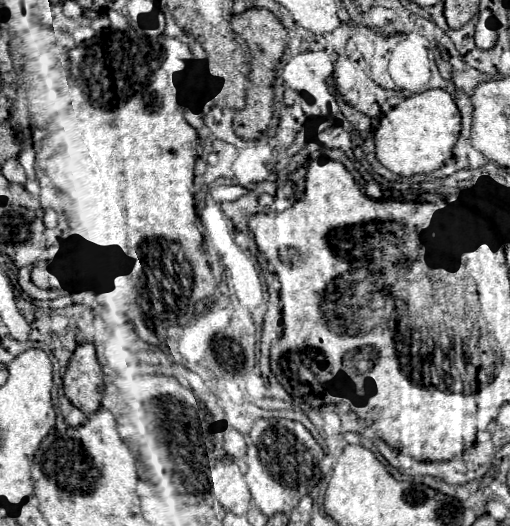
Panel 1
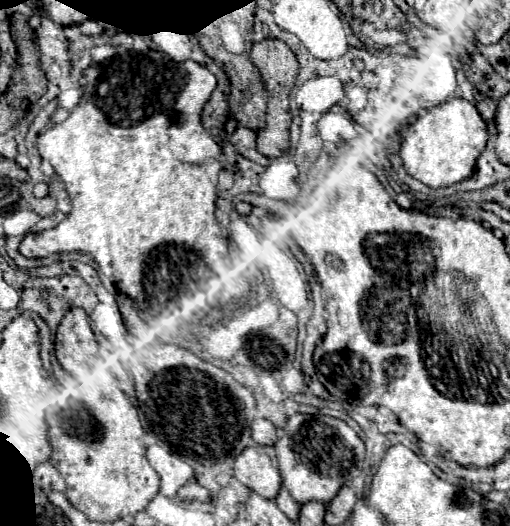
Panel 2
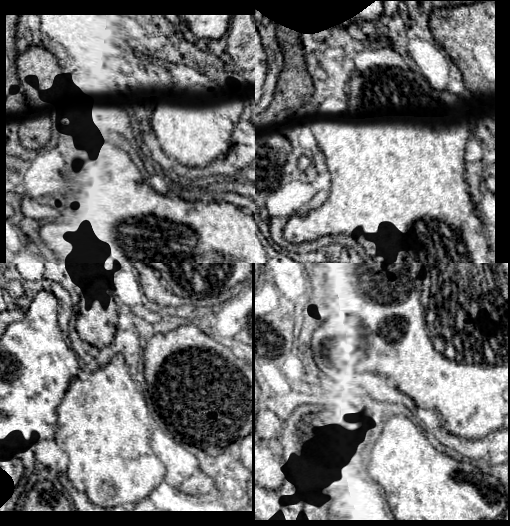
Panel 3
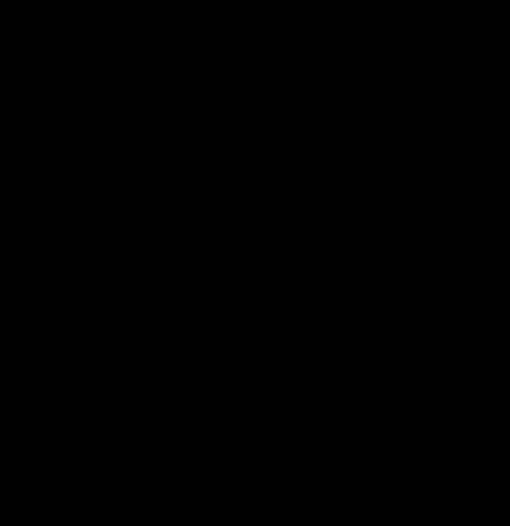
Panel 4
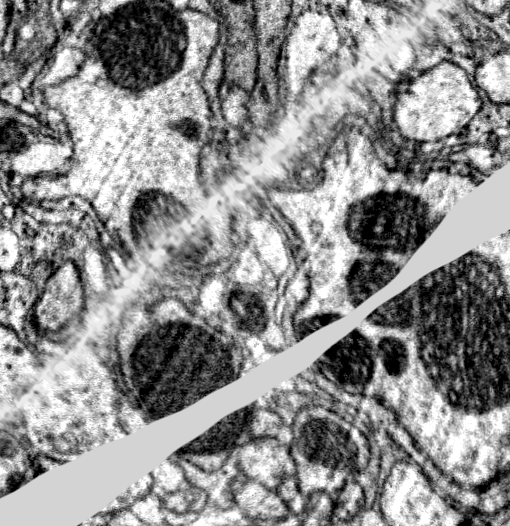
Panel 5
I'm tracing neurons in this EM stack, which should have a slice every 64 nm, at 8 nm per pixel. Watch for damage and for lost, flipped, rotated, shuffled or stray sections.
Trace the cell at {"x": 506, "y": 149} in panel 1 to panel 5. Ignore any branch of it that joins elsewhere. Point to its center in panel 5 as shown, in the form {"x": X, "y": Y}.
{"x": 504, "y": 76}

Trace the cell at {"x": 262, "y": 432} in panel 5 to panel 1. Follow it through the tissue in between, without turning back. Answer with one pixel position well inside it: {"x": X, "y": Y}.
{"x": 235, "y": 443}

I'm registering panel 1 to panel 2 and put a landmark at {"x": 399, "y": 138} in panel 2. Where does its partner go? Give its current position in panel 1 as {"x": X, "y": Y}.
{"x": 373, "y": 128}

